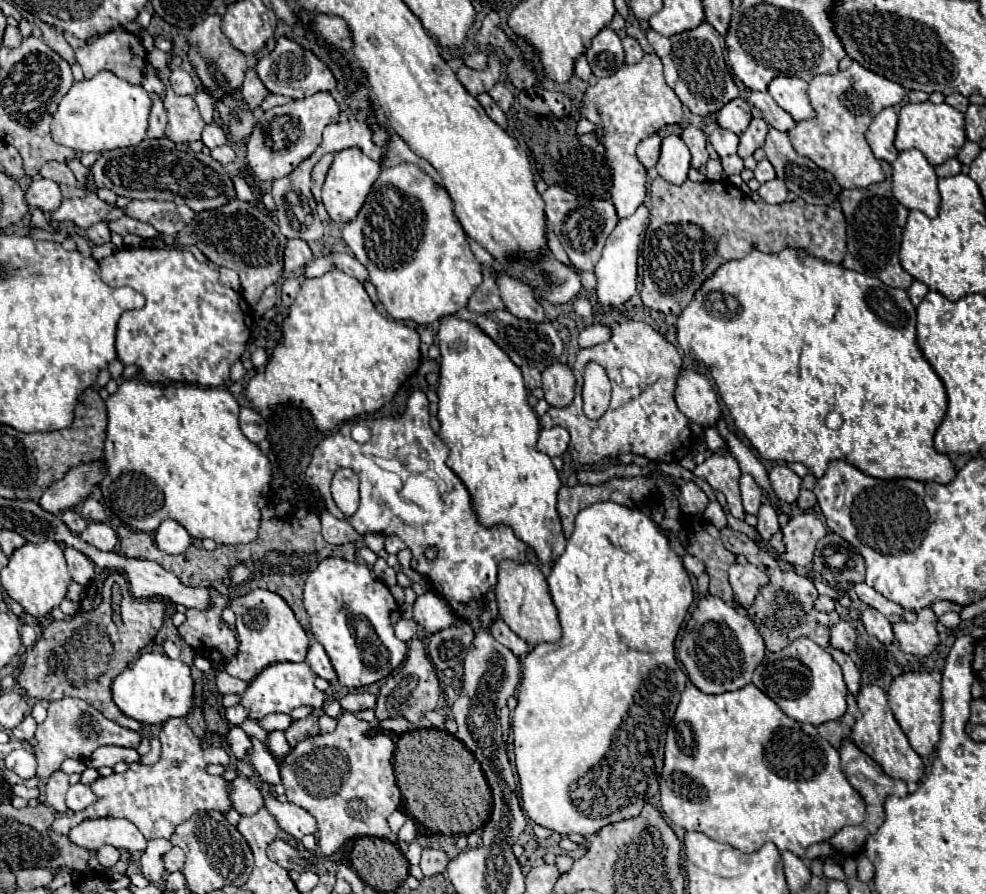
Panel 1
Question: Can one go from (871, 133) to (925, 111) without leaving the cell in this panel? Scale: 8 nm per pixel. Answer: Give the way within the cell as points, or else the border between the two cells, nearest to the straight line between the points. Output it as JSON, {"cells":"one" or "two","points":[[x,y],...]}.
{"cells":"two","points":[[899,114],[899,118],[897,121],[897,130],[894,140],[894,146],[896,147],[896,150],[899,150],[899,152]]}

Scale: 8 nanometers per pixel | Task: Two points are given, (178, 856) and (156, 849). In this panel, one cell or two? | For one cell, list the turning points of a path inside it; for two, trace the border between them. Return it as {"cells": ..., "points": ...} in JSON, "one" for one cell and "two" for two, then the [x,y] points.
{"cells":"two","points":[[166,874],[166,867],[164,866],[164,856],[170,850],[172,850],[174,846]]}

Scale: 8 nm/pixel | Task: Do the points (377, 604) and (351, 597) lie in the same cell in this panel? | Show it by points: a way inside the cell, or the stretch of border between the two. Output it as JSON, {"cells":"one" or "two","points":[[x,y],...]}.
{"cells":"one","points":[[373,603]]}

